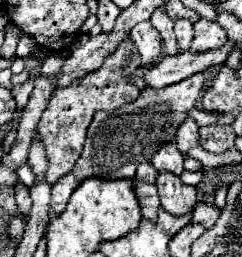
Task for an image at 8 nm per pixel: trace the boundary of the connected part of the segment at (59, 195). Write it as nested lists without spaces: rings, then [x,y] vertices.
[[[196,74],[166,88],[146,88],[140,92],[140,96],[134,102],[118,110],[98,112],[90,124],[86,144],[84,144],[84,152],[88,152],[88,162],[82,160],[76,166],[76,170],[62,176],[54,184],[54,194],[52,194],[54,214],[60,214],[66,208],[70,194],[86,178],[92,178],[92,176],[100,176],[106,180],[134,178],[140,162],[150,160],[160,150],[160,146],[174,140],[178,126],[188,118],[186,116],[188,108],[196,104],[196,98],[200,96],[202,86],[204,86],[204,74]]]

